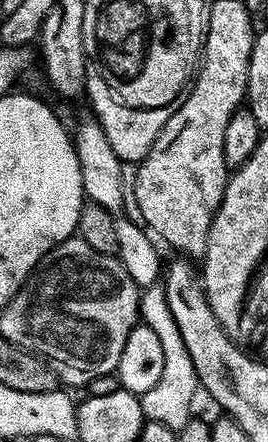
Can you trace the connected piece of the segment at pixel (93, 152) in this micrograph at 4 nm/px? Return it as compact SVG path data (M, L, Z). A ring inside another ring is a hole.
M89 120L80 122L78 130L73 130L72 133L74 150L80 163L82 192L86 201L104 207L104 211L108 211L115 217L116 243L118 244L116 256L124 263L124 271L128 271L128 275L132 275L139 290L143 290L150 285L159 284L160 276L164 271L164 261L162 265L158 249L154 246L155 238L133 216L131 216L132 218L121 217L126 201L128 205L128 177L122 174L124 163L118 158L116 151L112 151L112 143L108 143L108 135L104 135L102 126L98 124L97 120Z

